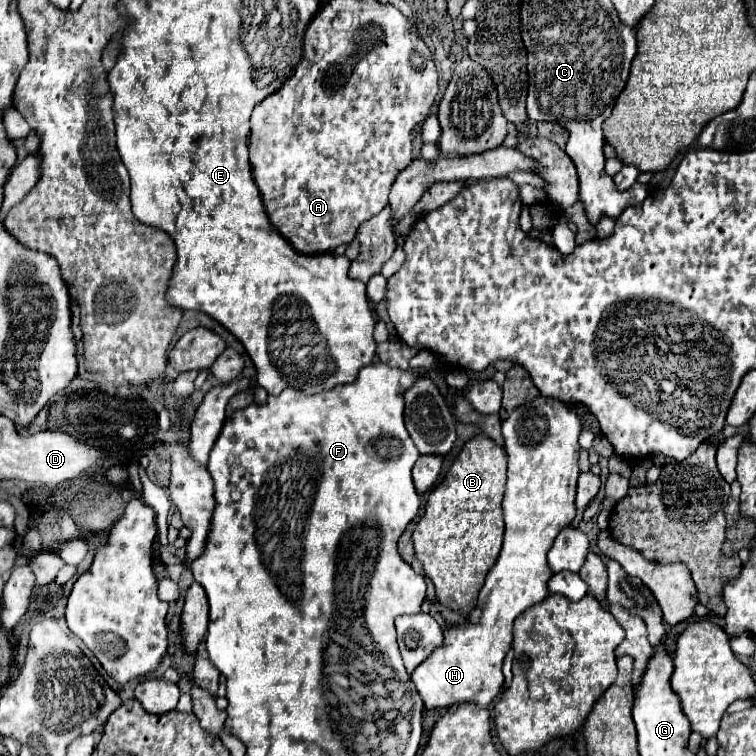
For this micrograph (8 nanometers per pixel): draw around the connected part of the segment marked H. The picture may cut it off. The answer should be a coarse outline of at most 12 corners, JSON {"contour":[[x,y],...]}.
{"contour":[[574,406],[502,422],[504,544],[462,626],[412,672],[426,710],[488,706],[546,554],[576,516]]}

